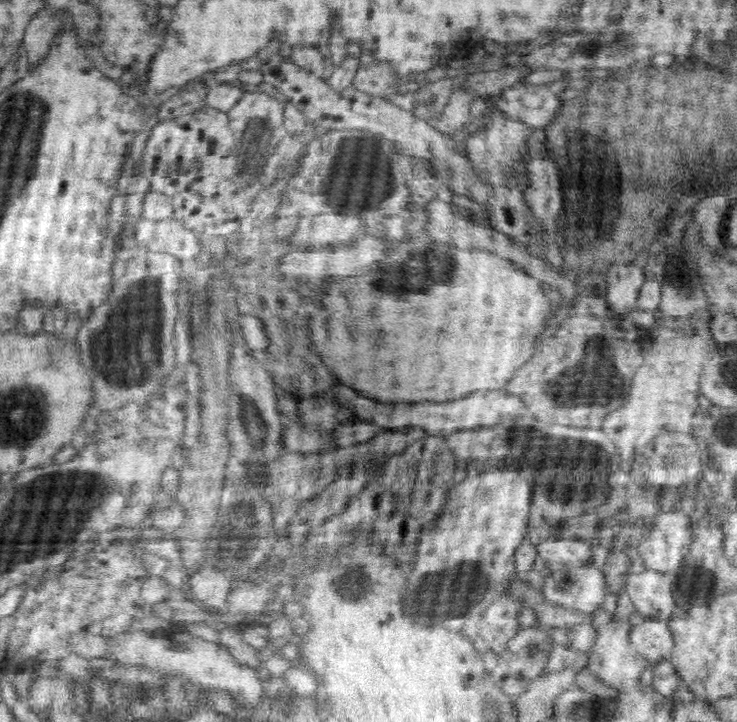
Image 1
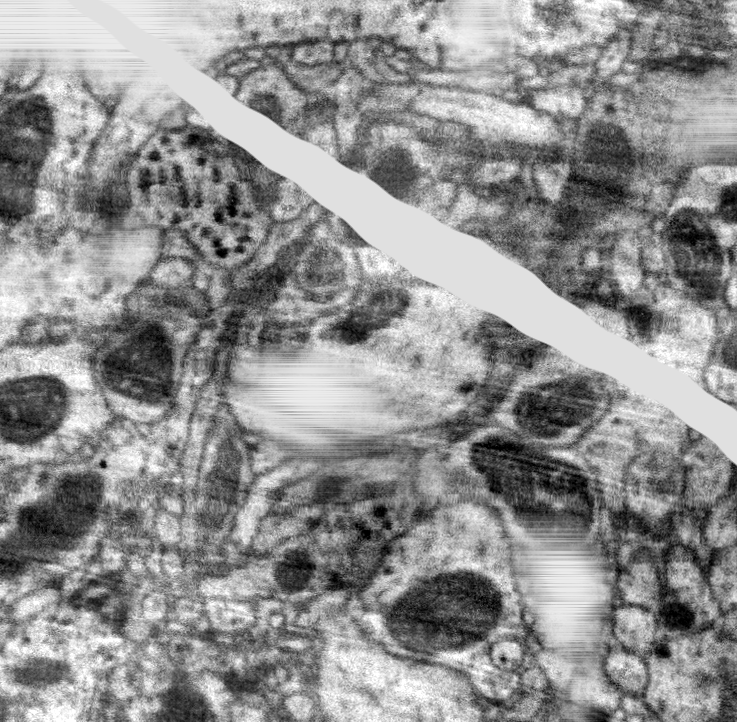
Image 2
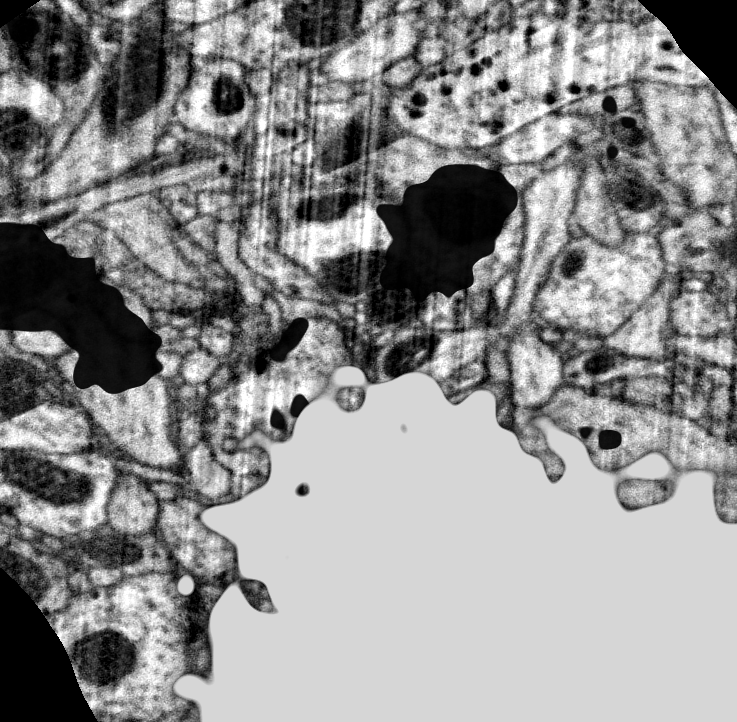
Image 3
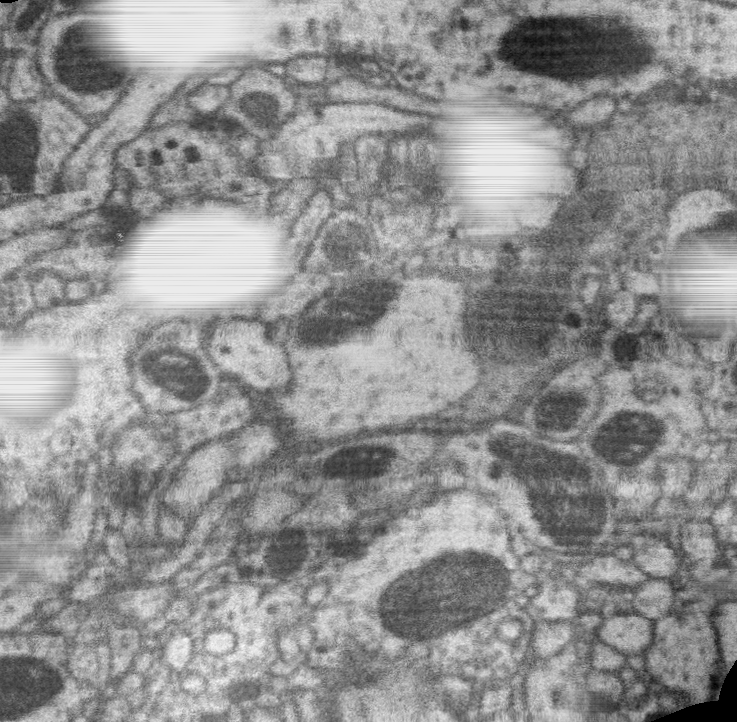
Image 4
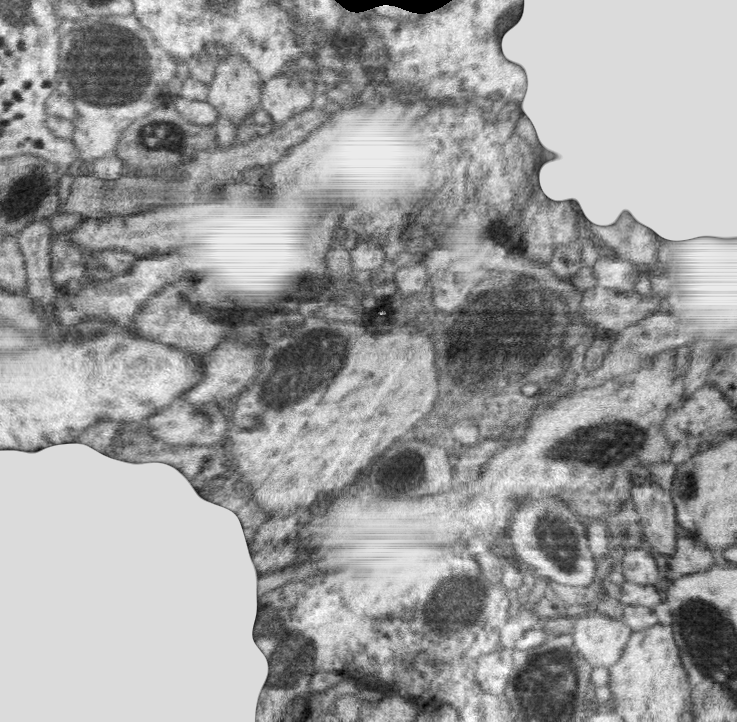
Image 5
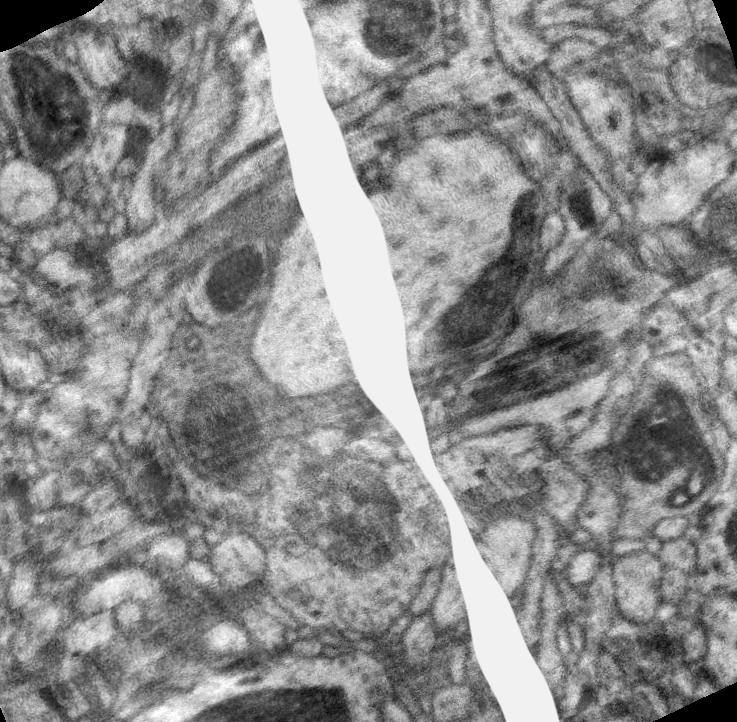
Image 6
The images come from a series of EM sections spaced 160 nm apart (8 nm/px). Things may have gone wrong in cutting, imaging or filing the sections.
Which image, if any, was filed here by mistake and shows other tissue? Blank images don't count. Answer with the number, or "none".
3

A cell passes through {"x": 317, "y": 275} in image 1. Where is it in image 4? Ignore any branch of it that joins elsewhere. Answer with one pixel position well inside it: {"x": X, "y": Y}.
{"x": 306, "y": 288}

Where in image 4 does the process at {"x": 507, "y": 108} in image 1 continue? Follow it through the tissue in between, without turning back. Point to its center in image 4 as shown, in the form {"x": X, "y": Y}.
{"x": 563, "y": 137}

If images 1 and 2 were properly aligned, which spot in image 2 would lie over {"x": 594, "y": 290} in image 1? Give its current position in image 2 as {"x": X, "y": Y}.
{"x": 602, "y": 251}

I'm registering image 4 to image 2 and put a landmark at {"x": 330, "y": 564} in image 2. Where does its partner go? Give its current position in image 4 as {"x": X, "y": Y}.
{"x": 328, "y": 540}

